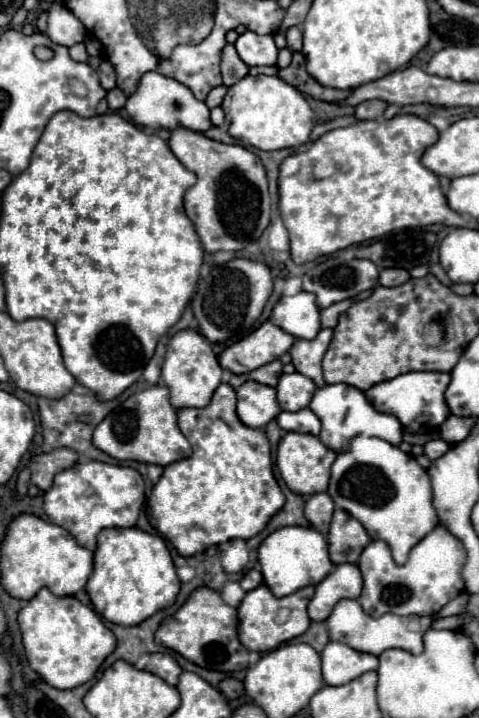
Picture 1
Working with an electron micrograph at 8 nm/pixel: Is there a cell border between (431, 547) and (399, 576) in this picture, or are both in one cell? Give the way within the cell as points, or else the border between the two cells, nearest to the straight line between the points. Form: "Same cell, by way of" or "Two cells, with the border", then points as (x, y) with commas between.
Same cell, by way of (417, 566)

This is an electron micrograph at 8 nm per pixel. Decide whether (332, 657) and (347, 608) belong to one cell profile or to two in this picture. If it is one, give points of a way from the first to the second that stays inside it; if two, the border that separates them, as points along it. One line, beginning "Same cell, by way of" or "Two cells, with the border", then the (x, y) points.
Two cells, with the border (332, 640), (341, 641), (341, 643), (346, 643), (347, 645), (349, 645), (349, 647), (354, 647), (357, 651), (367, 652), (371, 655), (378, 656)

